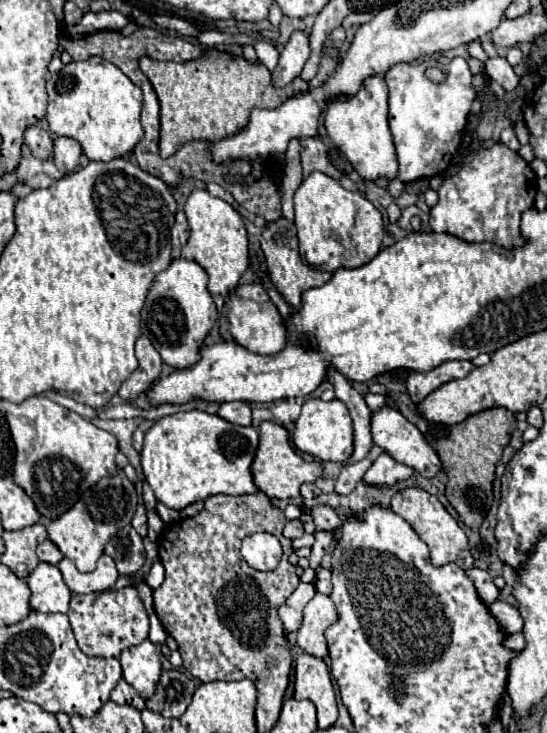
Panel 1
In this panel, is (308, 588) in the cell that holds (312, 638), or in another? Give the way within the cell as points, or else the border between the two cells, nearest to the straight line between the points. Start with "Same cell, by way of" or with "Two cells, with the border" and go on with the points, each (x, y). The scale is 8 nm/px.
Two cells, with the border (298, 632), (304, 621), (304, 608), (318, 592)

